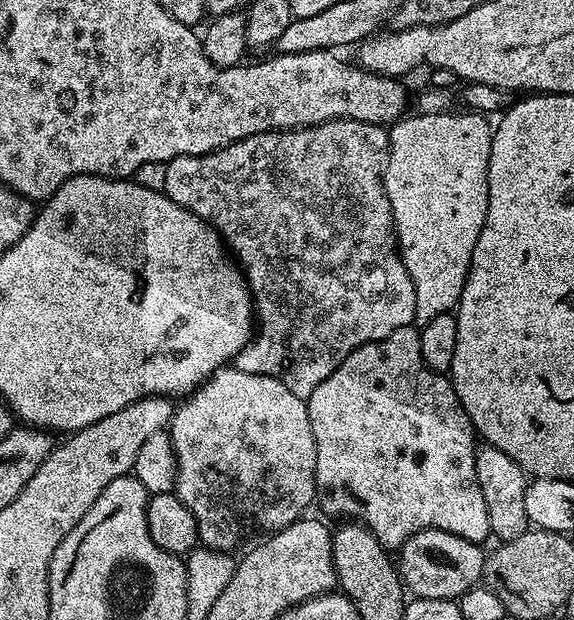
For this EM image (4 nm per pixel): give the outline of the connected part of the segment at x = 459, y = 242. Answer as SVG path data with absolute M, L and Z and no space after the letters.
M458 111L439 115L406 115L388 130L389 157L385 160L385 190L393 212L393 228L397 234L397 247L401 254L401 262L411 275L411 283L415 287L416 320L424 323L435 319L435 315L453 313L461 301L465 280L471 267L471 255L475 251L475 243L479 239L479 231L483 231L483 223L487 219L489 206L489 160L491 159L491 139L494 126L488 125L486 118L476 111Z

